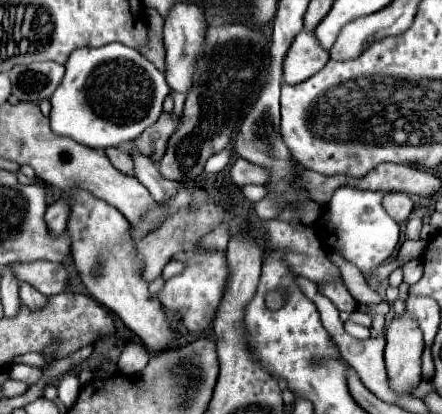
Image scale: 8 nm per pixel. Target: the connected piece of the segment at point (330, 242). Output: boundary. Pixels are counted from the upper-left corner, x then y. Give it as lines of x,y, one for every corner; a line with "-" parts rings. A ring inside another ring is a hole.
341,187
333,193
331,201
323,209
317,221
317,235
327,251
339,251
347,261
355,263
361,273
367,273
381,265
399,243
399,225
387,215
383,207
385,191
359,191

